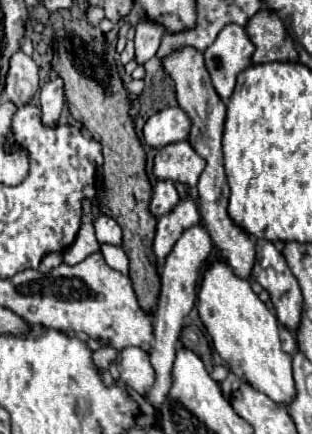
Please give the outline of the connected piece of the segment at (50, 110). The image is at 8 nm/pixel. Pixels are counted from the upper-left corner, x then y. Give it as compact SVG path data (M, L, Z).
M51 77L47 85L41 89L41 119L45 127L57 125L63 105L63 81L59 77Z

